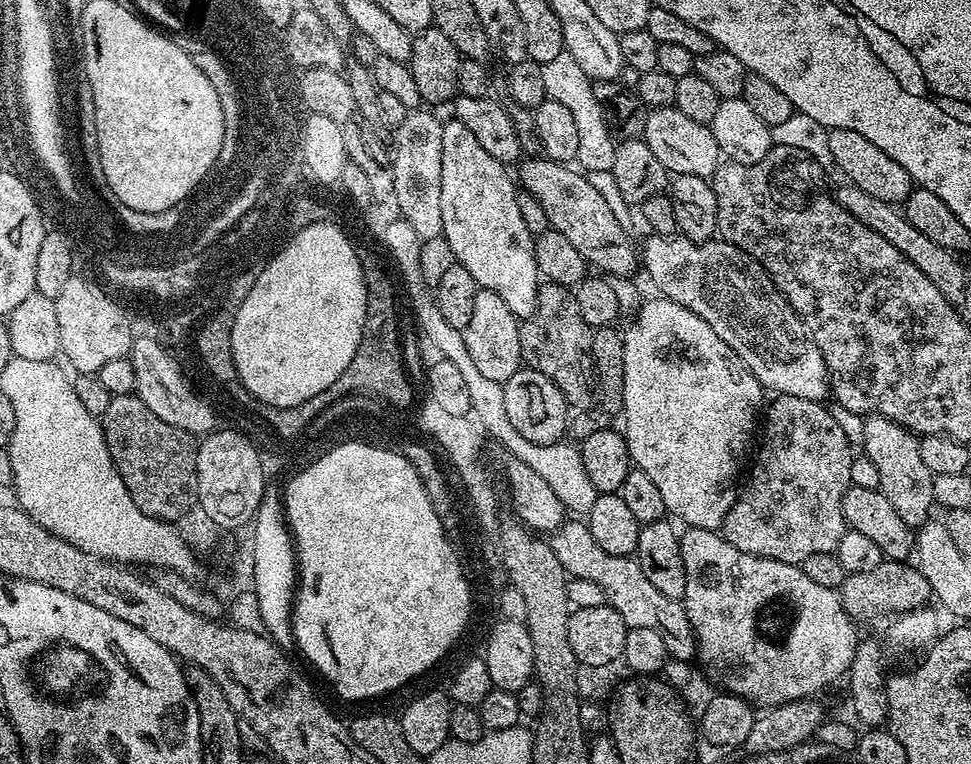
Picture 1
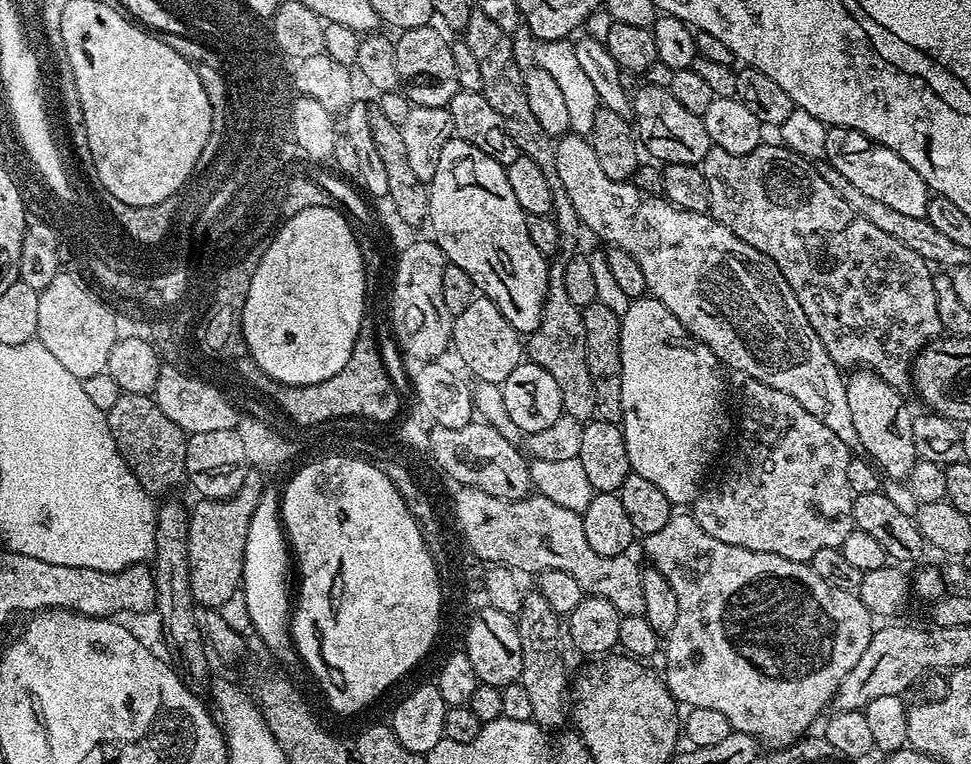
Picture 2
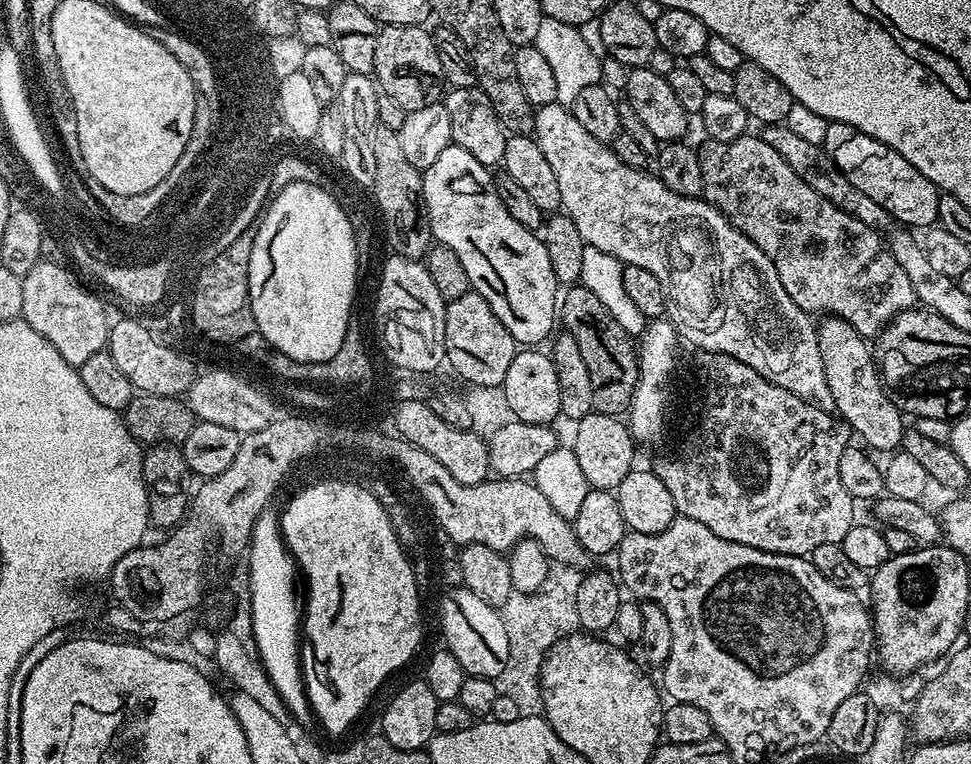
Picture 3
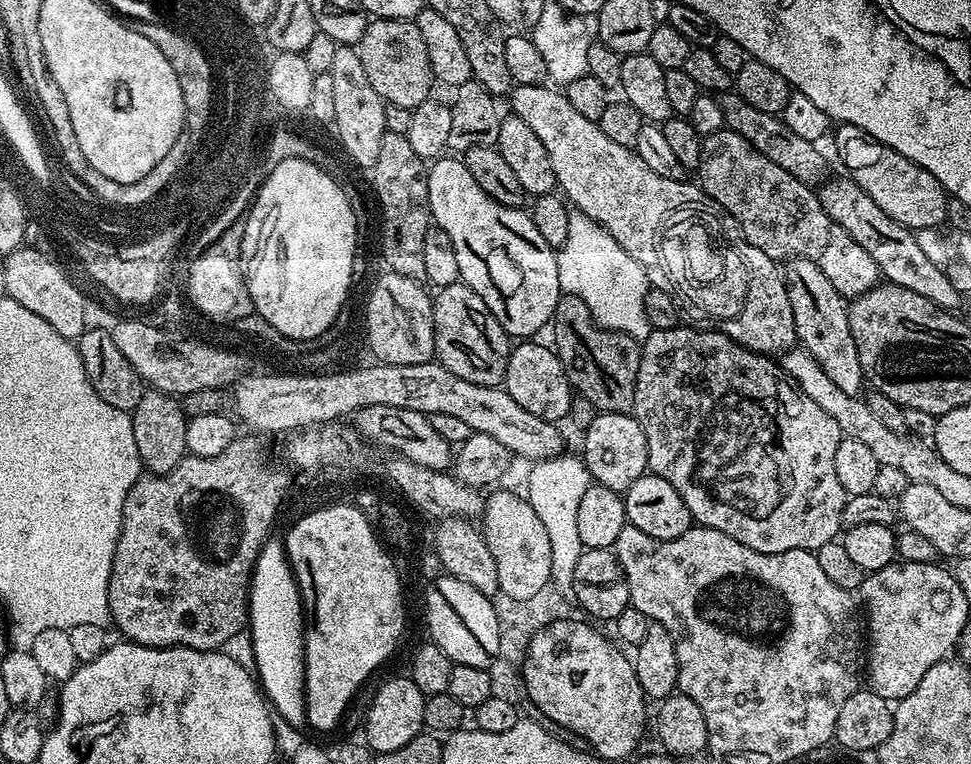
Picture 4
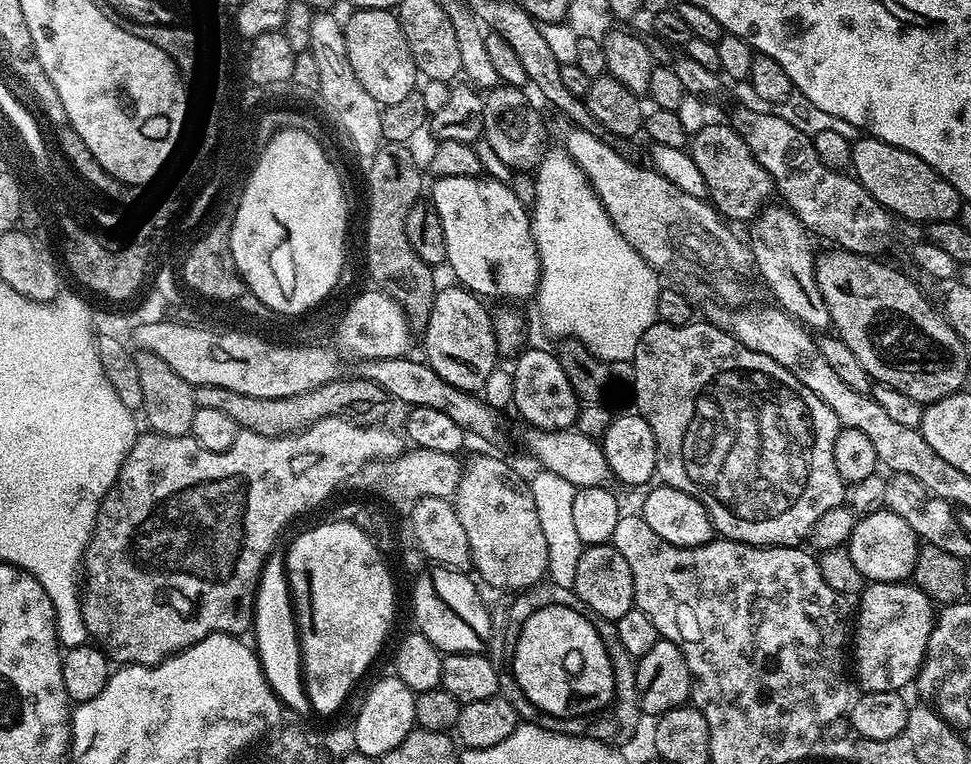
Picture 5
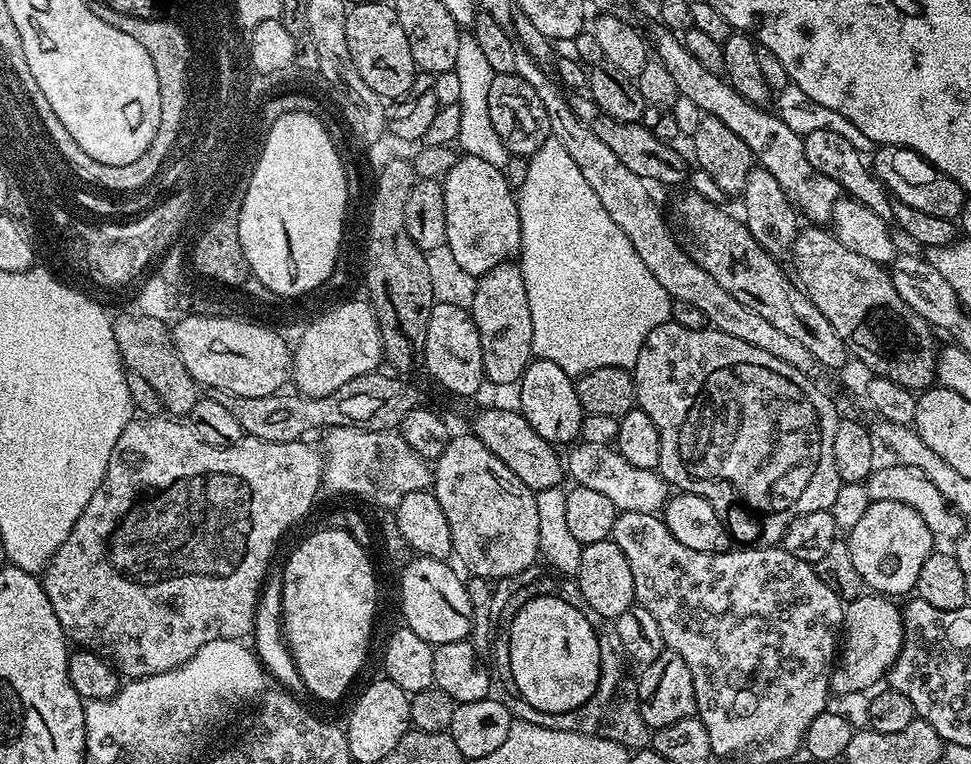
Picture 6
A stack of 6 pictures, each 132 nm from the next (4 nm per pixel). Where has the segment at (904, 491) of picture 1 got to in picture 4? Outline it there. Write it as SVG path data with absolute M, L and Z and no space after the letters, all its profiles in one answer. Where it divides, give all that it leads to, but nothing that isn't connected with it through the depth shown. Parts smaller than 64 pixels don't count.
M791 257L783 265L782 275L786 294L790 298L790 310L794 314L794 330L797 339L808 352L812 353L818 364L822 366L822 370L833 379L836 386L841 387L846 394L851 396L859 395L865 379L864 372L861 370L861 359L858 358L858 348L850 331L848 304L845 297L841 296L838 290L834 290L834 282L830 282L830 278L826 278L826 274L822 274L822 270L818 270L818 266L814 266L814 262L810 262L810 258Z

